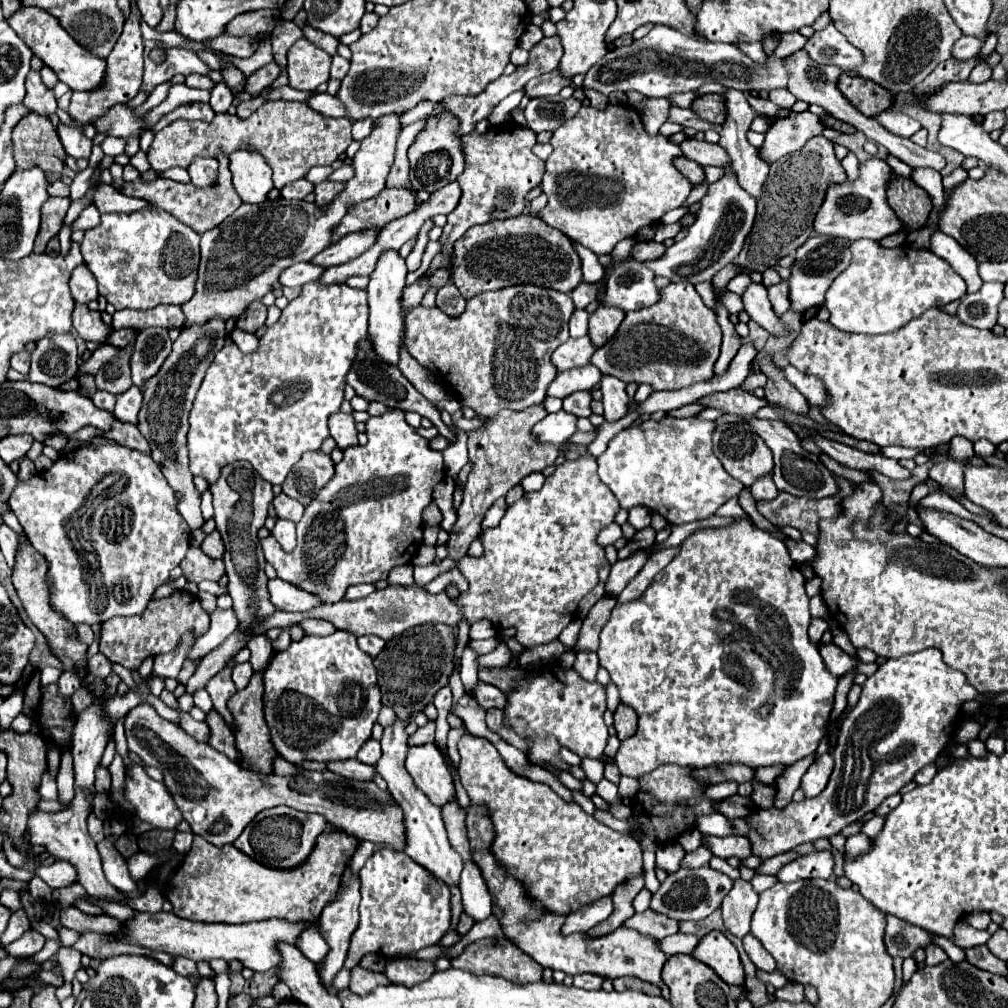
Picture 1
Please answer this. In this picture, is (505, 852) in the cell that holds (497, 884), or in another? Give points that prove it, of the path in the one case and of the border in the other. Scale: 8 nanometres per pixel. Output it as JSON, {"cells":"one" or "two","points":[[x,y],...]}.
{"cells":"two","points":[[495,836],[494,843],[491,845],[491,853],[495,855],[495,861],[513,879],[519,880]]}

